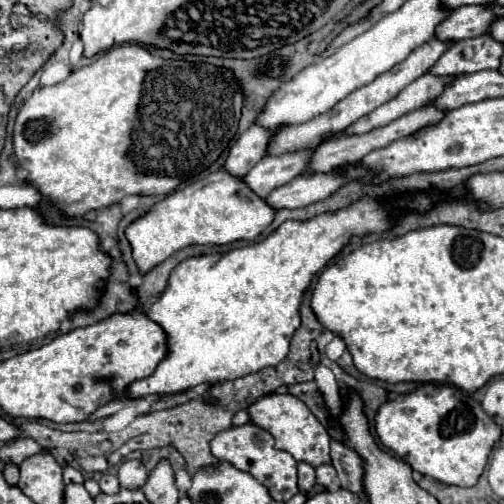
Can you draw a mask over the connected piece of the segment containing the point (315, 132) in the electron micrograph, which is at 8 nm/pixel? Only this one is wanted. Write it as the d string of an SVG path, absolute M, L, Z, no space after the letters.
M432 38L430 42L422 44L420 48L416 48L404 62L396 64L392 70L380 74L376 80L372 80L370 84L354 90L350 96L346 96L344 100L340 100L334 108L330 108L330 112L324 112L322 116L316 116L314 120L308 120L306 124L296 124L296 126L288 126L284 128L282 132L278 132L270 146L268 146L268 154L284 154L284 152L292 152L292 150L298 150L298 148L316 148L322 138L334 134L334 132L342 132L346 126L350 126L354 120L358 120L360 116L372 112L374 108L378 108L380 104L384 104L386 100L392 100L404 86L408 86L410 82L414 82L418 76L426 74L436 62L438 58L452 46L452 42L444 42L444 40L438 40L438 38Z

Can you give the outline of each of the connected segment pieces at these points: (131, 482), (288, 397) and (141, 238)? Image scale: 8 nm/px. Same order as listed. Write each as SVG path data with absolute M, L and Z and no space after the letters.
M126 460L118 470L118 480L122 488L140 488L148 478L148 470L140 460Z
M266 394L260 396L254 404L248 408L250 422L256 424L258 428L270 432L276 440L276 448L284 450L294 456L298 462L308 462L312 466L328 464L330 462L330 434L328 430L316 420L316 416L308 410L304 402L300 402L292 394Z
M218 170L154 204L146 216L126 228L126 238L132 244L132 254L140 272L146 274L176 250L190 244L230 244L234 240L252 242L272 224L274 216L276 208L246 188L244 178Z

